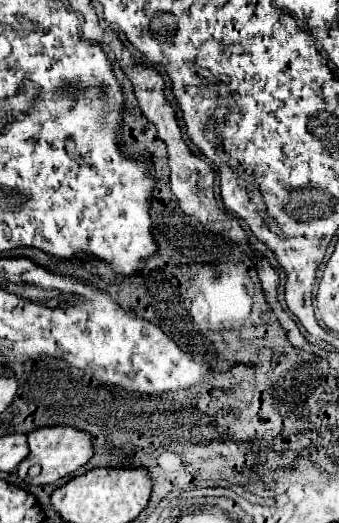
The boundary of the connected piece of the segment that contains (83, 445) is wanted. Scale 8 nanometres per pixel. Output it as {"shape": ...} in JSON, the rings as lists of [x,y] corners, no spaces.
{"shape":[[[44,426],[28,434],[30,454],[18,466],[18,476],[28,484],[52,484],[72,472],[78,472],[94,456],[92,436],[72,426]]]}

